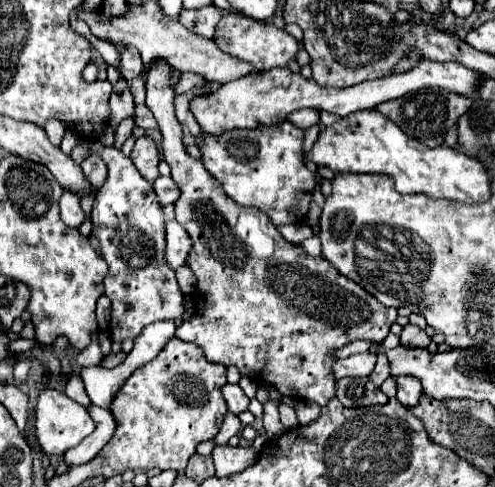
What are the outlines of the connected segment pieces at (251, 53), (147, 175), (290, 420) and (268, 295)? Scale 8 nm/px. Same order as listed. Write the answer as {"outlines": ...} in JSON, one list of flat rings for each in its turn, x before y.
{"outlines":[[[234,13,224,15,218,21,214,41,224,53,250,61,254,67,258,67,258,71,268,71,274,67,288,67,288,63,296,59,296,53,298,53,298,41,286,29,278,29,272,23,260,23,246,15,234,15]],[[150,137,136,139,130,159,146,181,152,183,158,177,158,147]],[[280,403,280,421,282,421,282,425,286,429,292,429,292,427,298,425,298,419,296,419,294,409,290,405,286,405,286,403]],[[164,59,152,63,146,81,146,105,154,113,162,131,162,157,172,169,172,179,178,183,180,197,174,203,176,221,188,231,192,249,186,265,194,271,196,283,196,313,192,319,182,321,176,337,202,347,208,361,226,367,236,365,238,371,256,383,272,385,280,395,292,399,308,399,324,407,336,393,336,379,332,375,330,353,356,339,370,339,382,343,390,333,390,325,398,313,394,307,384,307,366,289,358,287,352,279,334,271,334,265,324,257,308,255,300,245,288,243,266,213,234,203,222,193,220,183,210,177,204,165,192,159,182,145,182,125,174,115,174,91,170,87,170,73]]]}

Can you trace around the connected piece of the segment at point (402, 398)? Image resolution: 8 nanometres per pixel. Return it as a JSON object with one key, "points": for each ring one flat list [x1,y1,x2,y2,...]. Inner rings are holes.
{"points":[[398,377,398,393,396,399,404,405,404,407,414,407,418,405,418,399,422,395,422,385,418,383,418,379,412,377]]}

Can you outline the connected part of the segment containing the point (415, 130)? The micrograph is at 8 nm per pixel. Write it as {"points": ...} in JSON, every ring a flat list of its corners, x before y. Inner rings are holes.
{"points":[[420,89,410,95,402,95,402,99,380,103,376,107,376,111,380,111,382,115,386,115,394,123,398,123,398,127,402,127,402,131,408,137,418,139,420,143,424,143,428,147,436,147,436,145,444,143,446,131,458,121,458,117,462,113,466,113,470,109,472,101,474,101,472,97,458,95,458,93,452,93,446,89]]}

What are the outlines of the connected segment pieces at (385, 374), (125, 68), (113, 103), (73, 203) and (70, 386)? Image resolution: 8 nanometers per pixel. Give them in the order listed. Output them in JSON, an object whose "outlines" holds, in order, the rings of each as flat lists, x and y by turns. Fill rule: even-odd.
{"outlines":[[[378,355,376,367,374,367,374,371,370,373,370,379,376,383,376,387,380,387,388,377,390,377,390,365,388,365,388,359,386,359,386,355]],[[116,47,120,51,120,71,126,79,138,77,142,71,142,59,138,59,138,51,134,47]],[[120,79,116,85,114,85,114,91,110,95,110,121,108,125,110,127,118,127,120,121,124,119,136,119,136,113,134,113,134,97,130,93,130,87,126,83,126,79]],[[64,191,60,197,60,217,68,227,80,227,86,217,78,203,78,197,70,191]],[[74,374,71,376,65,386,65,393,71,399,75,400,78,403,82,403,86,409,92,405,90,403,90,397,88,397,83,381,79,374]]]}

